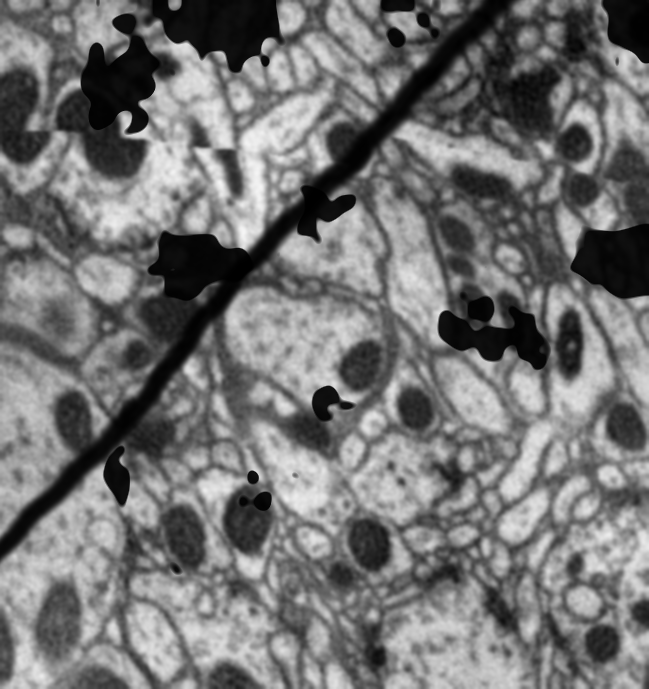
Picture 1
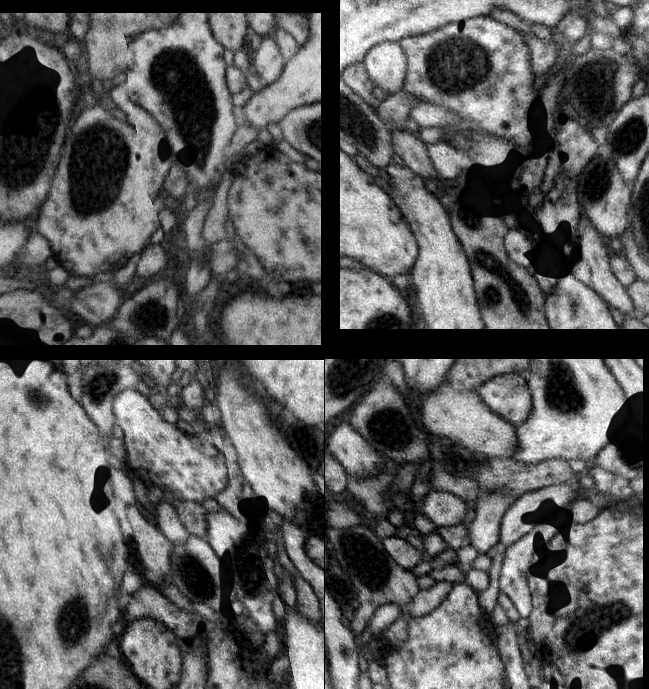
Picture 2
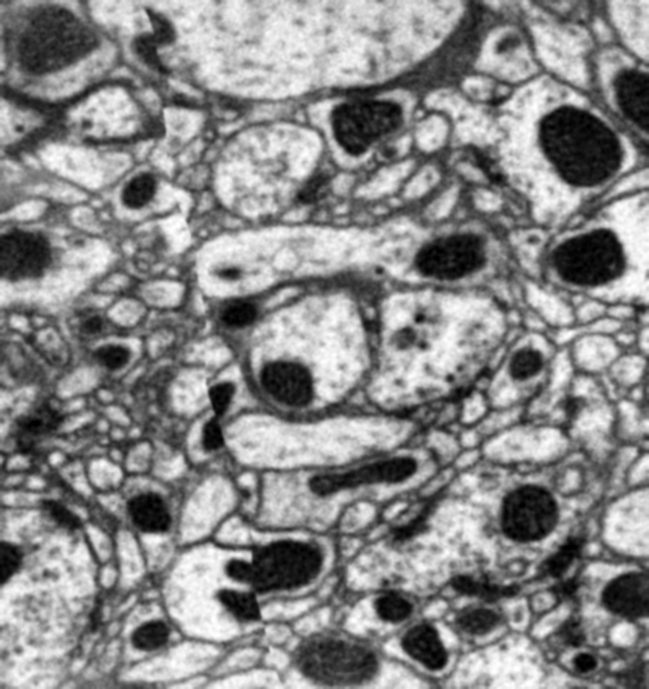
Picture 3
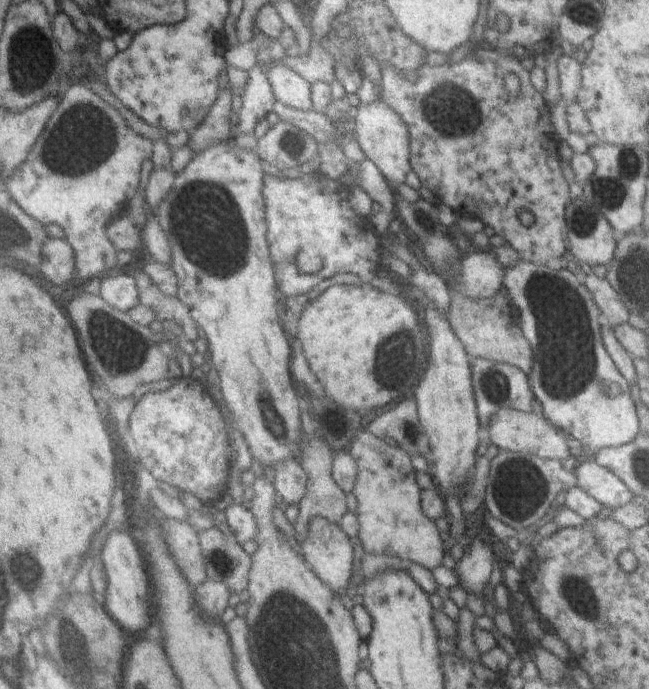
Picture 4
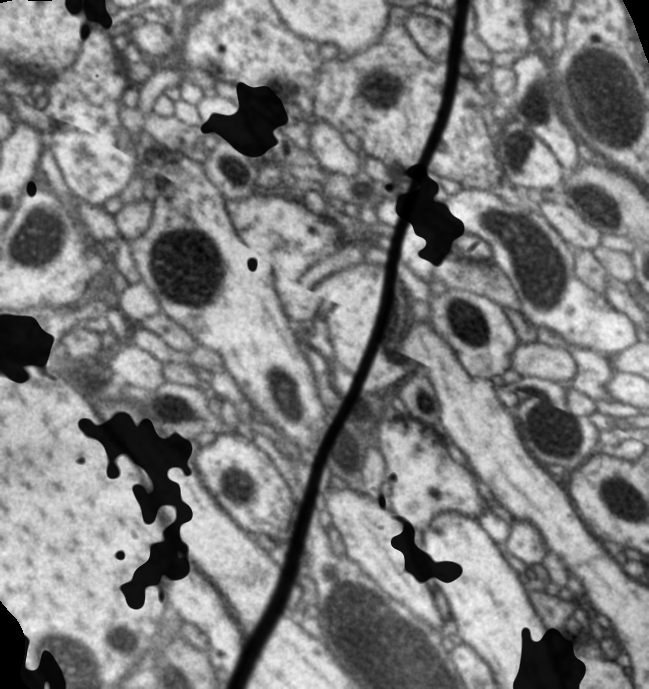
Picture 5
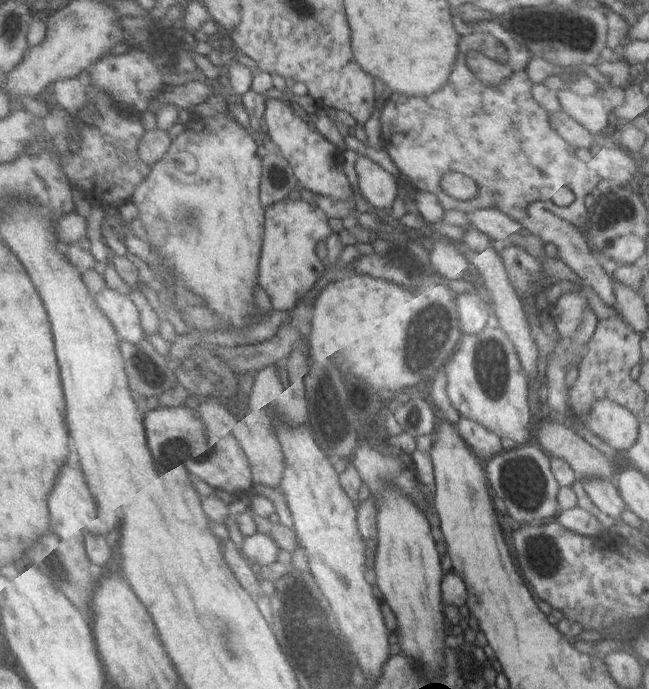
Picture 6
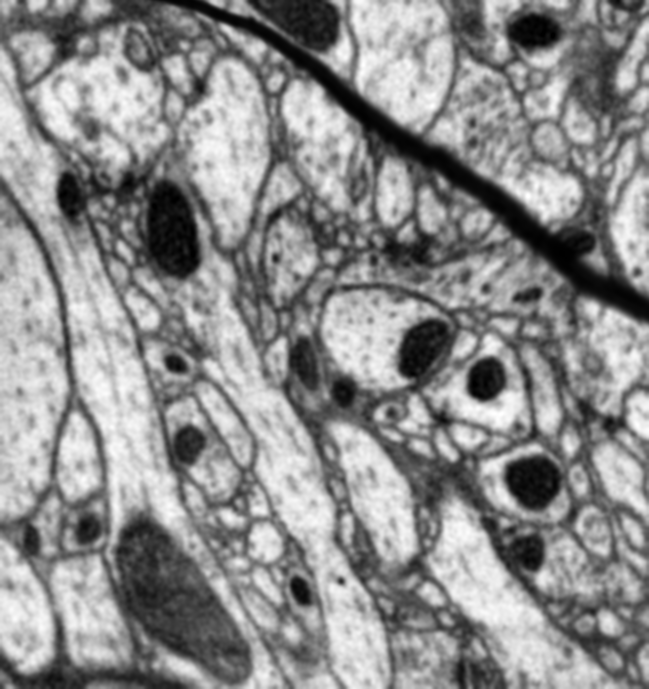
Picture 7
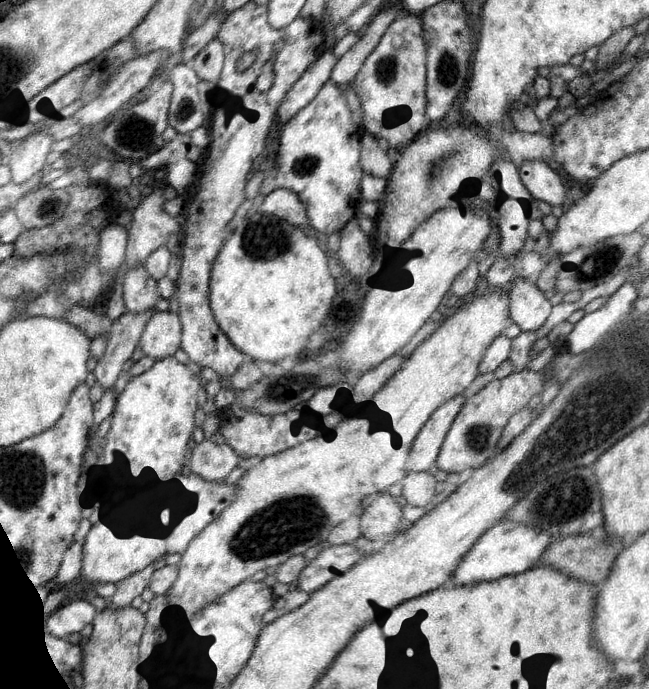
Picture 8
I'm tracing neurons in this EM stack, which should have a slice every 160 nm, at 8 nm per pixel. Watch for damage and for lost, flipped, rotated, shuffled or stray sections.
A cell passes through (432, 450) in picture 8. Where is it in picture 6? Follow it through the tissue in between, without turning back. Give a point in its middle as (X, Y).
(253, 426)

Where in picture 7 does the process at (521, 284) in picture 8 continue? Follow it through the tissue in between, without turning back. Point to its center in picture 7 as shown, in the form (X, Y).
(266, 545)

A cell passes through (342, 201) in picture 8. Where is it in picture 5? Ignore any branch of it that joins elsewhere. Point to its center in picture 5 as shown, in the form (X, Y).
(484, 341)

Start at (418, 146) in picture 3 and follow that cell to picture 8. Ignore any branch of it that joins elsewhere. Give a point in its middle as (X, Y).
(381, 520)

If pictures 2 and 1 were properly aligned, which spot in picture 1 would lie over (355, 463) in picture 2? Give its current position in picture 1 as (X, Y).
(382, 451)

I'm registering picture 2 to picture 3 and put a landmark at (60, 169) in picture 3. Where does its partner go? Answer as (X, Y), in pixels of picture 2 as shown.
(209, 666)

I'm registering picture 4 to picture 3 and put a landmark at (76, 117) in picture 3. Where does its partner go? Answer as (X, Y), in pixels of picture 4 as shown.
(149, 645)

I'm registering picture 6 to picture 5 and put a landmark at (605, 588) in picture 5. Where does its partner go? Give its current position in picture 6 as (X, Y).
(522, 642)

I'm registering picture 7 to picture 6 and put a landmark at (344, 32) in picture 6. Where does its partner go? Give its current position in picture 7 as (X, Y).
(354, 50)

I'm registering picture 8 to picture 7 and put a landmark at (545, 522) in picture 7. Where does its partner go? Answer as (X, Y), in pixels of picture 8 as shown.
(415, 45)

